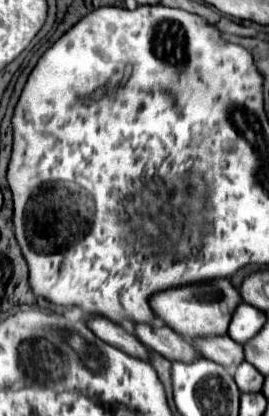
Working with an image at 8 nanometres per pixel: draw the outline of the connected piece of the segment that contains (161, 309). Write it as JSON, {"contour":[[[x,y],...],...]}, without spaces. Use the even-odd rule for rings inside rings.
{"contour":[[[217,279],[217,281],[203,281],[187,287],[161,291],[151,299],[151,307],[157,313],[157,317],[165,321],[165,325],[169,325],[173,331],[183,335],[185,339],[193,341],[199,337],[225,335],[229,329],[229,321],[241,301],[243,299],[239,291],[231,285],[229,279]]]}

